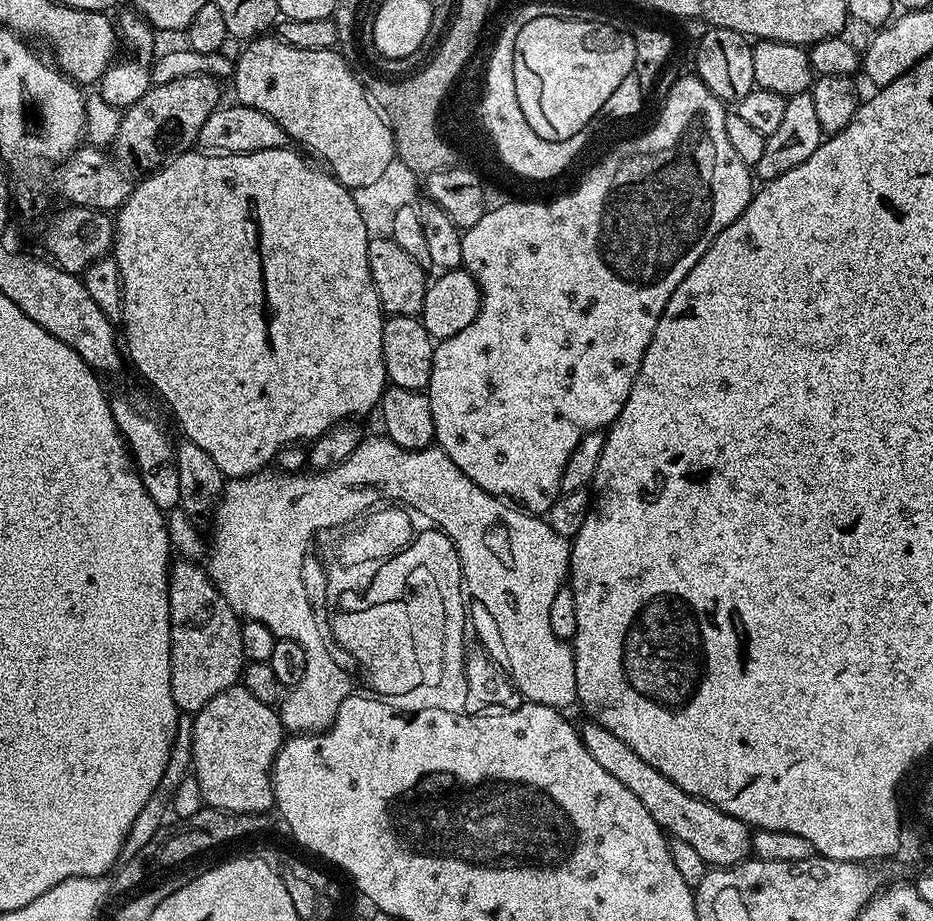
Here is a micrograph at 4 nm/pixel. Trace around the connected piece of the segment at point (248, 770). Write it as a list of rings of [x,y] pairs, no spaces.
[[[243,683],[235,684],[232,688],[222,690],[222,694],[218,694],[218,698],[210,698],[210,702],[206,702],[206,706],[202,706],[200,712],[195,713],[192,721],[192,767],[194,780],[196,776],[196,784],[200,787],[200,796],[204,799],[203,803],[210,808],[220,808],[224,812],[250,812],[253,814],[264,814],[273,807],[272,799],[272,763],[275,762],[277,754],[280,752],[280,745],[286,739],[286,729],[284,723],[280,721],[279,711],[273,705],[266,702],[258,702],[258,698],[254,698],[254,694],[250,694],[250,690],[246,690]]]

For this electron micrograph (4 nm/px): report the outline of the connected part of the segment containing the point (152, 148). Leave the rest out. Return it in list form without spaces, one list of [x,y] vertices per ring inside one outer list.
[[[210,75],[174,78],[165,84],[153,83],[148,92],[123,113],[115,147],[129,152],[140,164],[149,164],[152,170],[184,152],[193,151],[206,118],[210,118],[215,108],[221,107],[220,86],[221,81]]]

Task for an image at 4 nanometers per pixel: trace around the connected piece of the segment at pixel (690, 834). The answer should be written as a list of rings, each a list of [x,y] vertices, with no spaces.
[[[591,722],[585,725],[585,728],[579,729],[579,733],[586,750],[594,754],[594,762],[598,762],[602,770],[618,778],[618,782],[622,782],[622,786],[626,786],[626,790],[630,790],[630,794],[634,794],[634,798],[638,798],[638,802],[646,806],[650,818],[654,818],[654,822],[658,822],[660,829],[669,837],[682,838],[682,842],[694,846],[694,851],[712,868],[733,868],[749,859],[752,838],[748,825],[718,810],[710,802],[686,794],[686,790],[682,790],[680,786],[674,786],[674,782],[666,778],[666,774],[654,770],[650,762],[638,758],[638,754],[634,754],[630,746],[626,746],[602,726]]]

